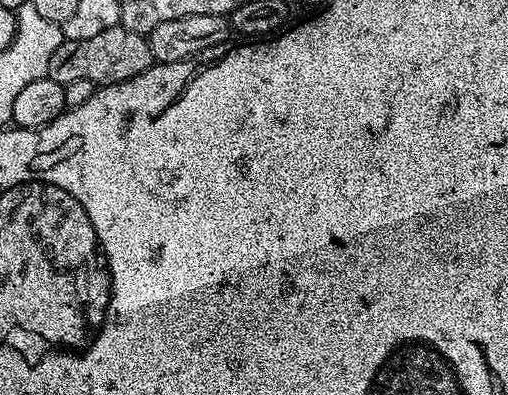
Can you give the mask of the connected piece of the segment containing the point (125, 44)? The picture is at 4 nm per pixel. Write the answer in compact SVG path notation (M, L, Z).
M117 26L89 40L63 40L48 64L48 76L64 87L72 84L72 80L92 80L94 87L101 88L132 80L153 65L155 61L147 35Z

